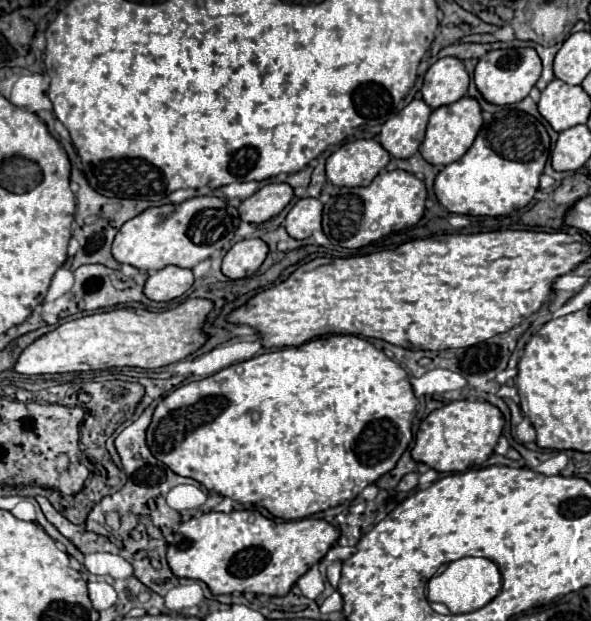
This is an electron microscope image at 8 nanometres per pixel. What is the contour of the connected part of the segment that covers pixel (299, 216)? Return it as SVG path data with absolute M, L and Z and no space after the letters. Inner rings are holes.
M299 199L285 217L285 229L293 239L307 239L313 231L321 229L323 205L319 199Z

